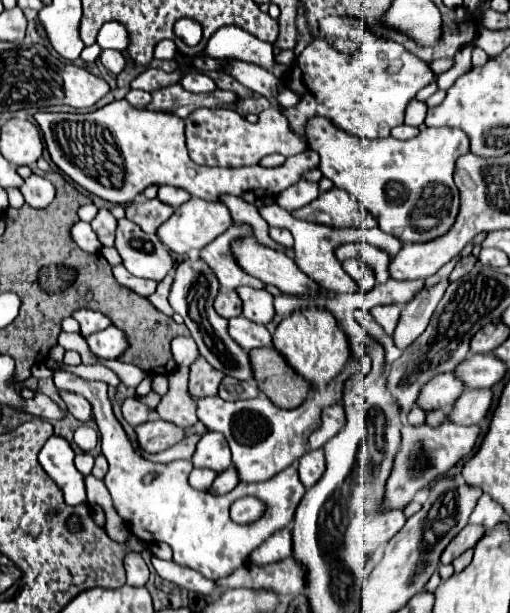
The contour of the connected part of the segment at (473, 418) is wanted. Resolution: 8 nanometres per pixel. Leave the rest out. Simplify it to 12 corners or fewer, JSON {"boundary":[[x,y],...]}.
{"boundary":[[467,388],[449,418],[455,424],[485,420],[493,392]]}

